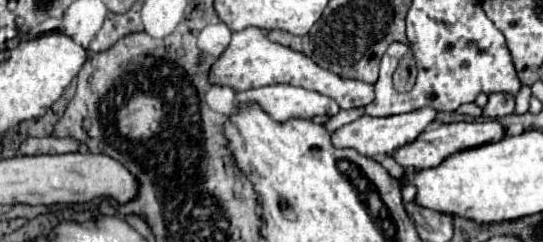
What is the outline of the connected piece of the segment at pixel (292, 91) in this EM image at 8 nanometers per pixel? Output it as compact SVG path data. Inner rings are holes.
M291 84L245 90L235 96L235 102L257 102L277 122L285 122L289 118L315 118L323 114L335 116L339 112L333 98Z

